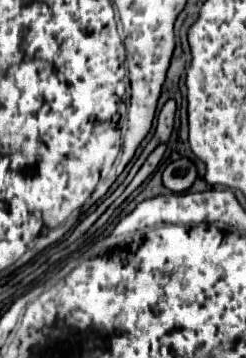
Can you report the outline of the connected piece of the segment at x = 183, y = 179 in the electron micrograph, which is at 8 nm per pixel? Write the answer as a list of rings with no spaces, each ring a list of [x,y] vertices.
[[[177,159],[163,171],[163,185],[173,193],[187,191],[197,177],[197,169],[189,159]]]

